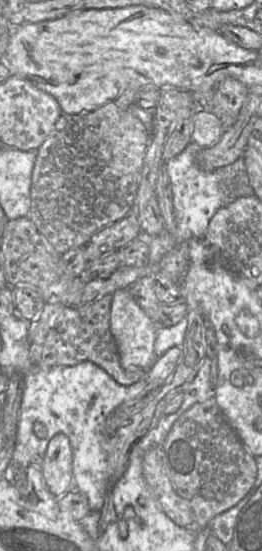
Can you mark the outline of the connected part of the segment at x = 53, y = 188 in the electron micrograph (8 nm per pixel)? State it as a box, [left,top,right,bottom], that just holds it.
[27,101,151,254]

